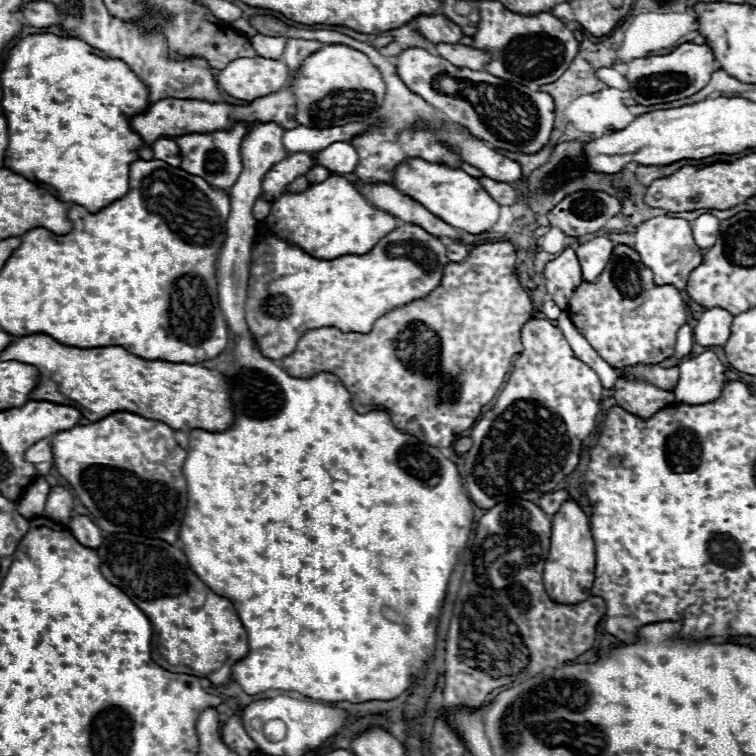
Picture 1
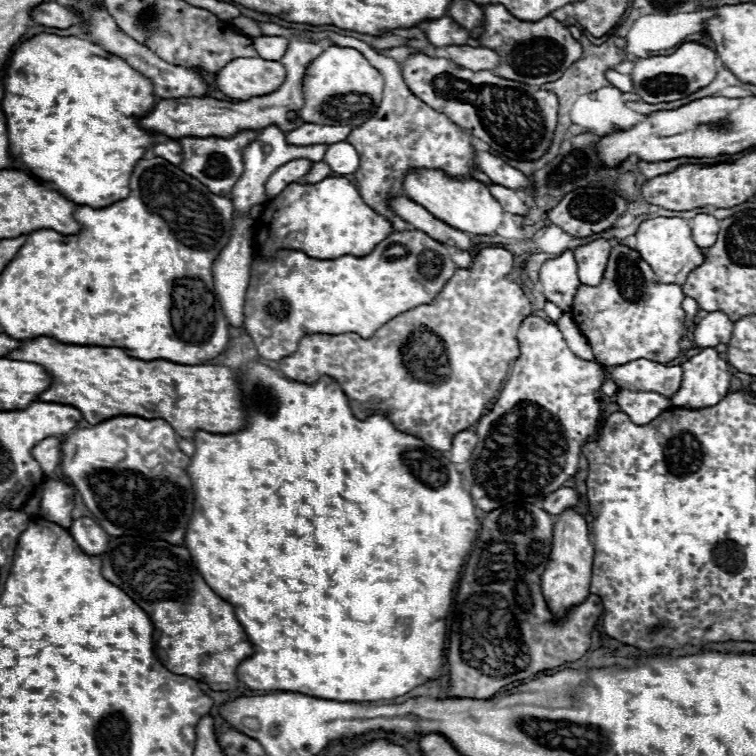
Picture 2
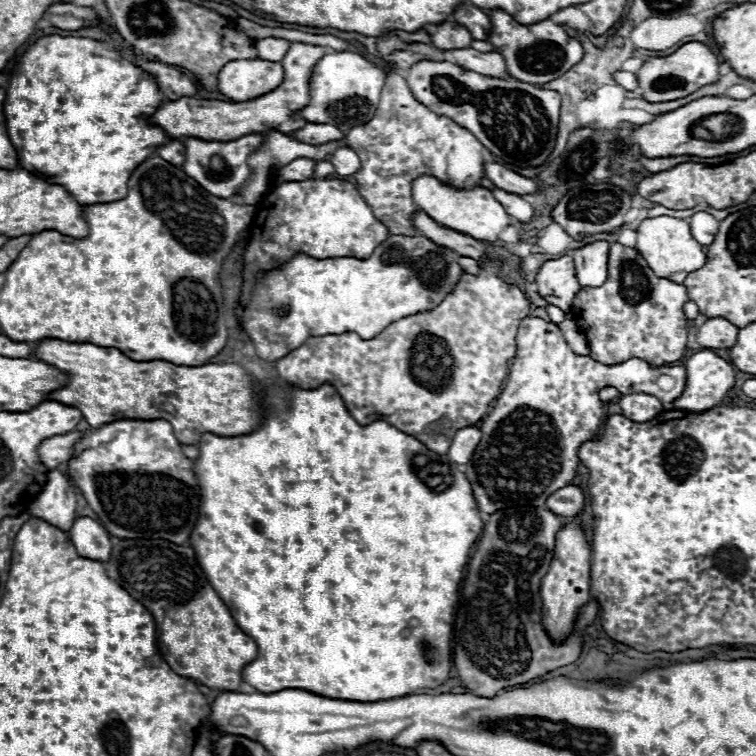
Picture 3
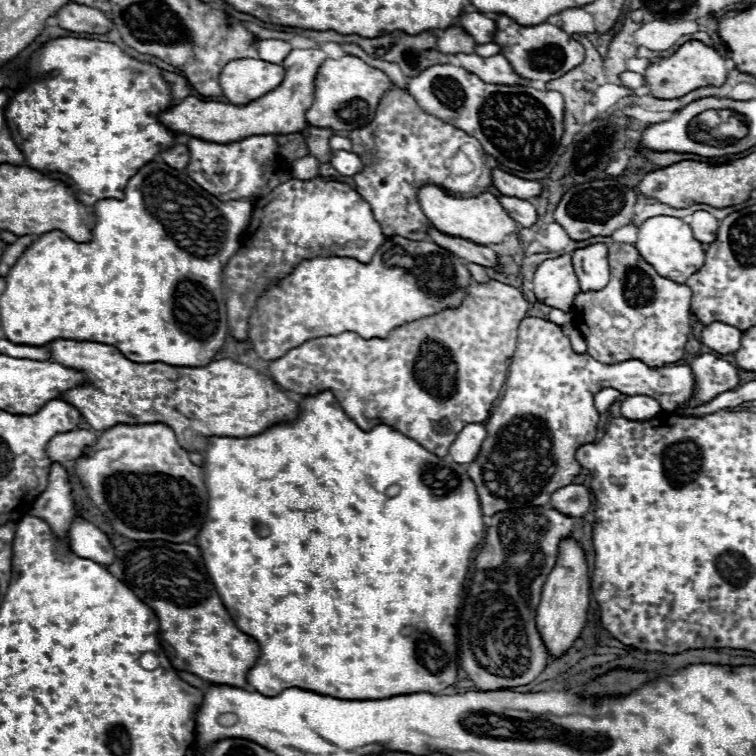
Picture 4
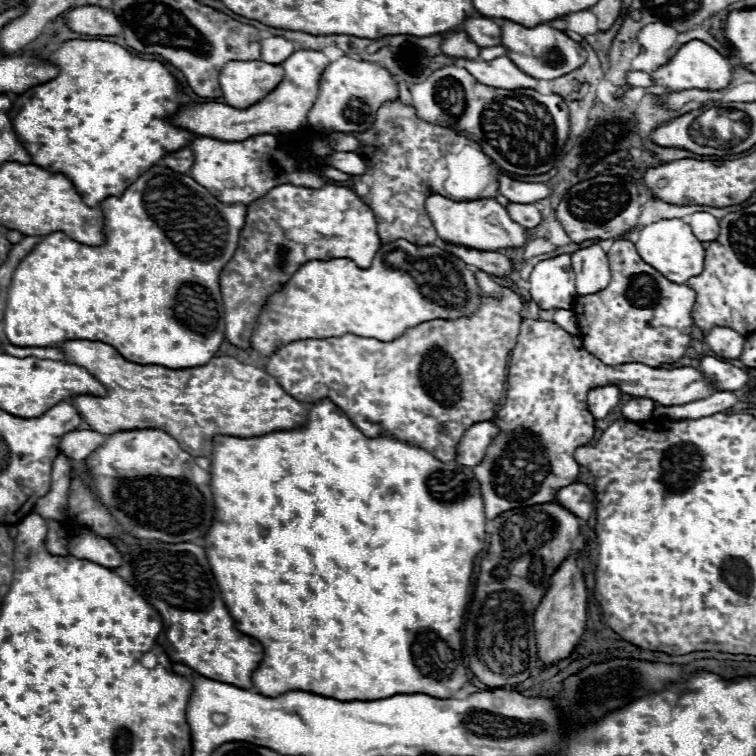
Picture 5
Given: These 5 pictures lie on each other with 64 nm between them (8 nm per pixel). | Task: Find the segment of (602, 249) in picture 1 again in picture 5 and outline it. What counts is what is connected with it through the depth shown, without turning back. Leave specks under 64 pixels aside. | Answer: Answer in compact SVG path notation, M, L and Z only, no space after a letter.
M598 244L572 252L572 268L576 274L578 296L594 294L610 284L608 258Z

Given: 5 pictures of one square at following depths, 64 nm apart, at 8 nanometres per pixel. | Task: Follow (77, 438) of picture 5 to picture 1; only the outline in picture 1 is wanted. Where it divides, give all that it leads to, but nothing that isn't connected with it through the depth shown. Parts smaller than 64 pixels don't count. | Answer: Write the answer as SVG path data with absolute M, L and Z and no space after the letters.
M44 438L40 442L36 442L34 446L30 446L26 452L24 452L24 460L26 462L32 462L36 466L36 472L38 474L48 474L50 468L54 466L52 462L52 448L50 448L50 440Z

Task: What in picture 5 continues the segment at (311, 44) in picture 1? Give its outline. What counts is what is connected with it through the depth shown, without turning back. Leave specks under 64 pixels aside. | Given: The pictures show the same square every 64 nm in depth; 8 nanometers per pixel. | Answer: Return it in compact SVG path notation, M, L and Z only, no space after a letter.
M296 50L292 52L284 62L284 80L274 88L266 98L260 102L248 106L248 108L232 108L228 104L218 104L218 102L208 102L208 104L196 104L196 102L186 102L176 116L170 118L170 122L178 128L190 130L192 134L198 136L208 136L224 142L234 142L234 140L246 140L256 134L282 134L282 132L298 132L308 126L306 114L314 106L314 100L318 96L318 82L322 76L322 68L326 68L330 60L320 52L320 50Z

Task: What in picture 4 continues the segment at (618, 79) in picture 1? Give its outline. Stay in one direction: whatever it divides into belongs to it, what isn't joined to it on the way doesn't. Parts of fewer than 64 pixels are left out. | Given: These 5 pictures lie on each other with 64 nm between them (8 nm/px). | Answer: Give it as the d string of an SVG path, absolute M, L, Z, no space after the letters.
M628 70L620 74L620 82L622 82L622 86L626 86L626 88L630 88L630 90L636 90L636 88L644 86L644 78L642 78L642 74L628 72Z

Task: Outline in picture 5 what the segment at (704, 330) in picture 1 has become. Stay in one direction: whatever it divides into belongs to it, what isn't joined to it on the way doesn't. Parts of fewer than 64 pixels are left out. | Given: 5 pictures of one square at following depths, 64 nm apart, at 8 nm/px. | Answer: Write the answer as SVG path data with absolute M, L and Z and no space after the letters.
M714 326L704 336L704 342L708 344L708 348L720 358L738 358L742 352L742 340L744 340L742 334L726 326Z

